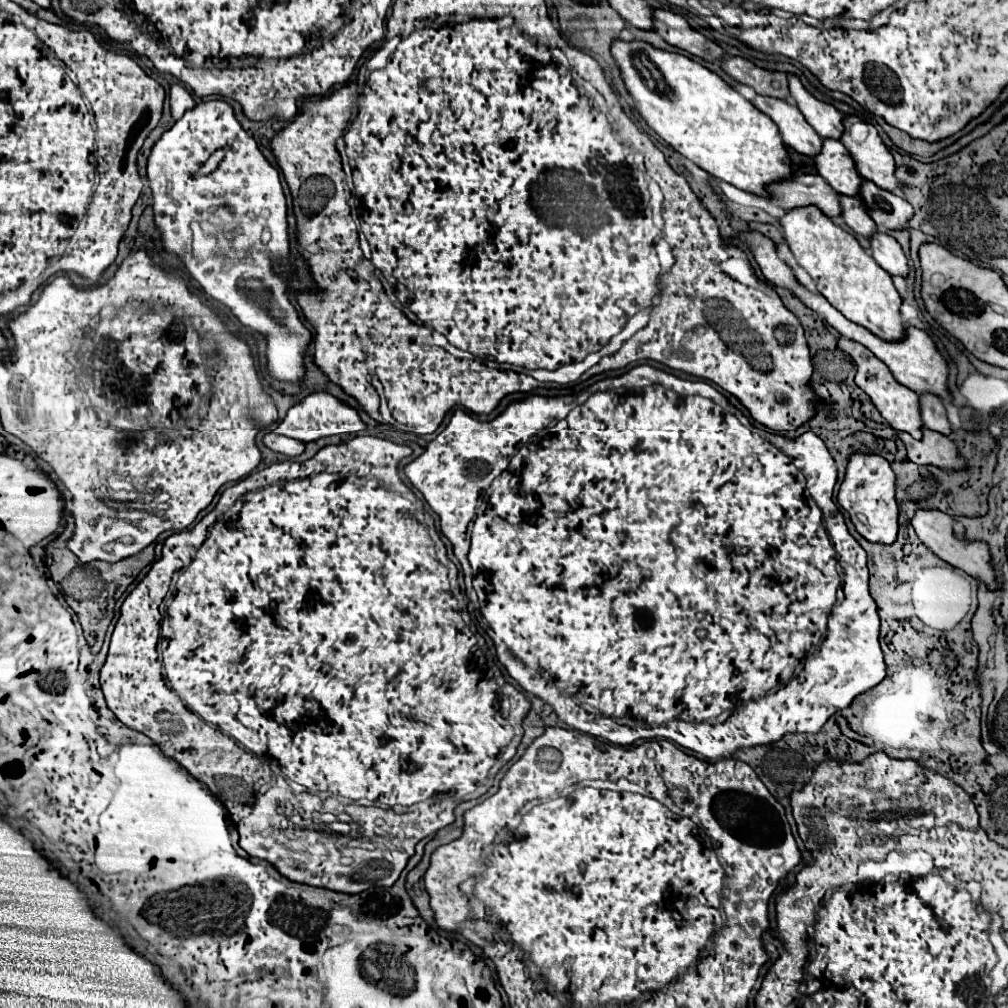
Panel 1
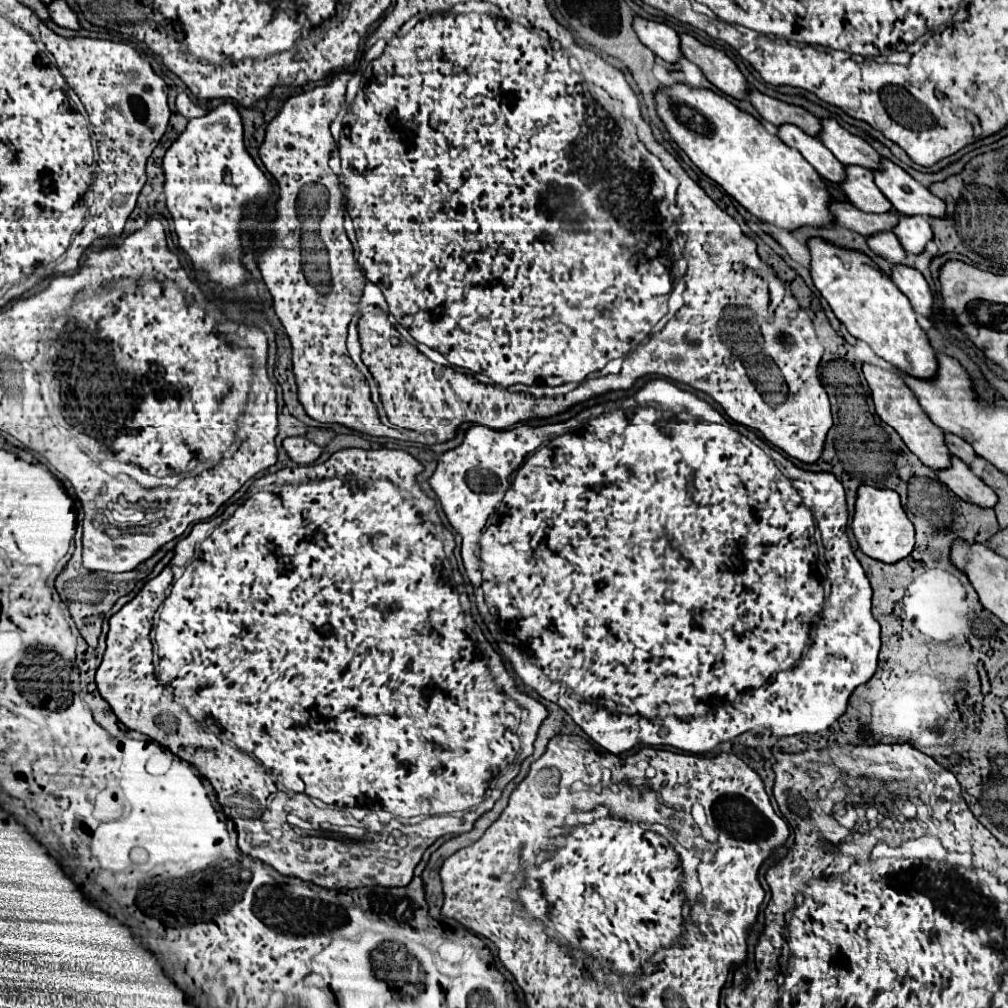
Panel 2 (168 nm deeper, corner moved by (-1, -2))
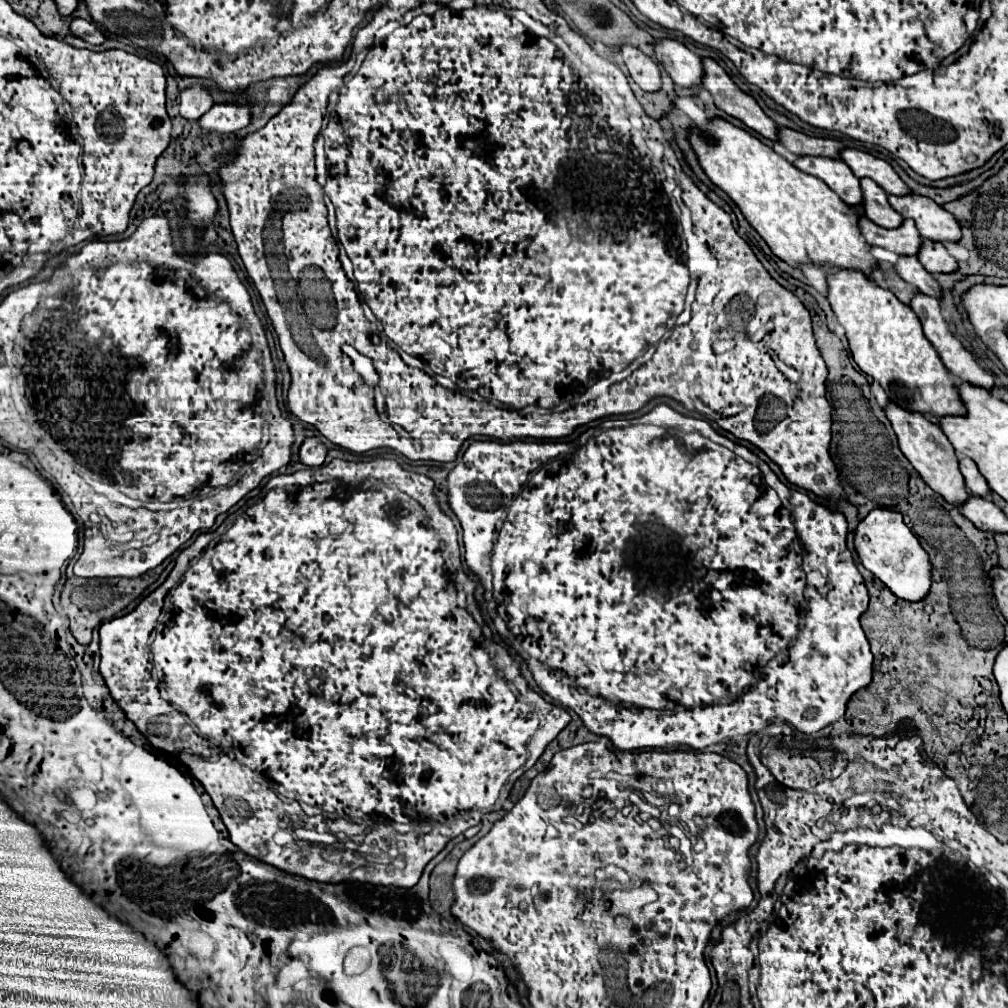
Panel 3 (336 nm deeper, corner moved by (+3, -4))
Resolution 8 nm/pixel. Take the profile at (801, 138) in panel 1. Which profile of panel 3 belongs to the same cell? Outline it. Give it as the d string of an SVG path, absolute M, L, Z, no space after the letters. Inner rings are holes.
M801 156L797 158L795 166L811 174L815 178L821 178L835 194L841 196L841 200L849 206L857 206L863 202L861 184L859 178L849 170L849 166L843 160L831 160L831 158L815 158L815 156Z

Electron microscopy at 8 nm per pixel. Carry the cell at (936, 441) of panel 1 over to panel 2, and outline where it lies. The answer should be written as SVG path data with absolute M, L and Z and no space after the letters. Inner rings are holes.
M951 456L949 468L937 470L935 474L943 484L947 484L949 490L953 490L963 500L969 500L985 508L993 508L997 502L995 492L979 476L975 476L965 462L961 462L955 456Z

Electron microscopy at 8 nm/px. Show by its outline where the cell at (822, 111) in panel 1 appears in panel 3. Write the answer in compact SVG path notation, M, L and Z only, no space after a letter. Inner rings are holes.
M845 148L841 152L841 160L849 164L849 168L853 170L853 174L857 178L871 178L873 182L877 182L887 194L893 196L907 196L913 194L911 188L897 176L897 172L891 168L891 164L887 164L881 158L875 158L867 152L861 150L853 150L853 148Z

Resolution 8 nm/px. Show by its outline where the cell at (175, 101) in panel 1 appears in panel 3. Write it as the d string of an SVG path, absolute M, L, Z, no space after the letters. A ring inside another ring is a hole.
M193 84L181 92L181 116L187 120L199 120L213 106L209 90L201 84Z

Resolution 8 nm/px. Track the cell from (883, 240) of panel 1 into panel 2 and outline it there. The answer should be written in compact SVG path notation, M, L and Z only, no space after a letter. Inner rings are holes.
M905 264L891 266L891 280L909 298L909 302L917 314L923 314L927 318L931 316L931 306L933 306L931 290L929 290L923 274L917 268L911 268Z

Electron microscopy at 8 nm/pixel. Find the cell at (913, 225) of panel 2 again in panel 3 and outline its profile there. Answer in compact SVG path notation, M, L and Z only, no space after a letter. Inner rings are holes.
M923 240L923 248L919 250L917 258L931 274L951 274L957 270L957 260L939 242Z

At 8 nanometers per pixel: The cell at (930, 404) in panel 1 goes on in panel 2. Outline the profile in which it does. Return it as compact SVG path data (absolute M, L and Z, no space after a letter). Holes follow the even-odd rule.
M945 432L945 442L947 442L947 448L949 448L949 452L951 452L953 456L957 456L957 458L961 458L963 462L971 464L973 456L975 456L975 450L971 448L969 442L965 442L963 438L959 438L959 436L951 434L951 432Z

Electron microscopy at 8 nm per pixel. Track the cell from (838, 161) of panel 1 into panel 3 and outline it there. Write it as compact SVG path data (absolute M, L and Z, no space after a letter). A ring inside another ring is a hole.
M861 178L861 190L865 216L871 222L875 222L881 228L899 228L899 224L903 224L903 216L891 208L887 194L873 180Z

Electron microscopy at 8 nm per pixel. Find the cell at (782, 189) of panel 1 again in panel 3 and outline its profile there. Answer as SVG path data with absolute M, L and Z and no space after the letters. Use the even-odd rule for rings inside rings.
M861 218L859 226L861 226L865 240L871 246L881 246L899 256L917 256L919 248L923 246L923 238L919 236L919 230L915 228L911 220L905 220L899 228L893 228L893 230L879 228L867 218Z

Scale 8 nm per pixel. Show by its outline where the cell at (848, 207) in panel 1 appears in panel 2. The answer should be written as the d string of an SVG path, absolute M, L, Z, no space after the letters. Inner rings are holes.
M893 232L875 234L875 238L865 238L867 246L877 254L889 260L891 264L905 264L905 250L899 246L899 240Z

